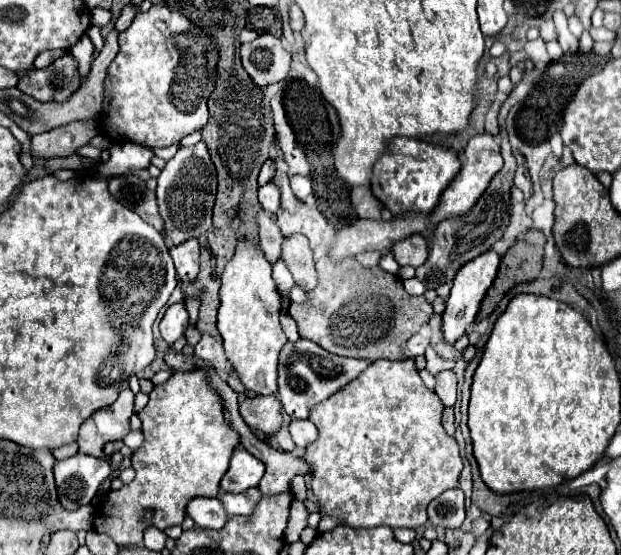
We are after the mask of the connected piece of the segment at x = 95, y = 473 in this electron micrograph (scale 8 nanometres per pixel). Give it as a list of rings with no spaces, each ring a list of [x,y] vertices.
[[[76,453],[64,461],[56,461],[54,477],[60,505],[68,511],[88,505],[108,475],[110,465],[98,457]]]

